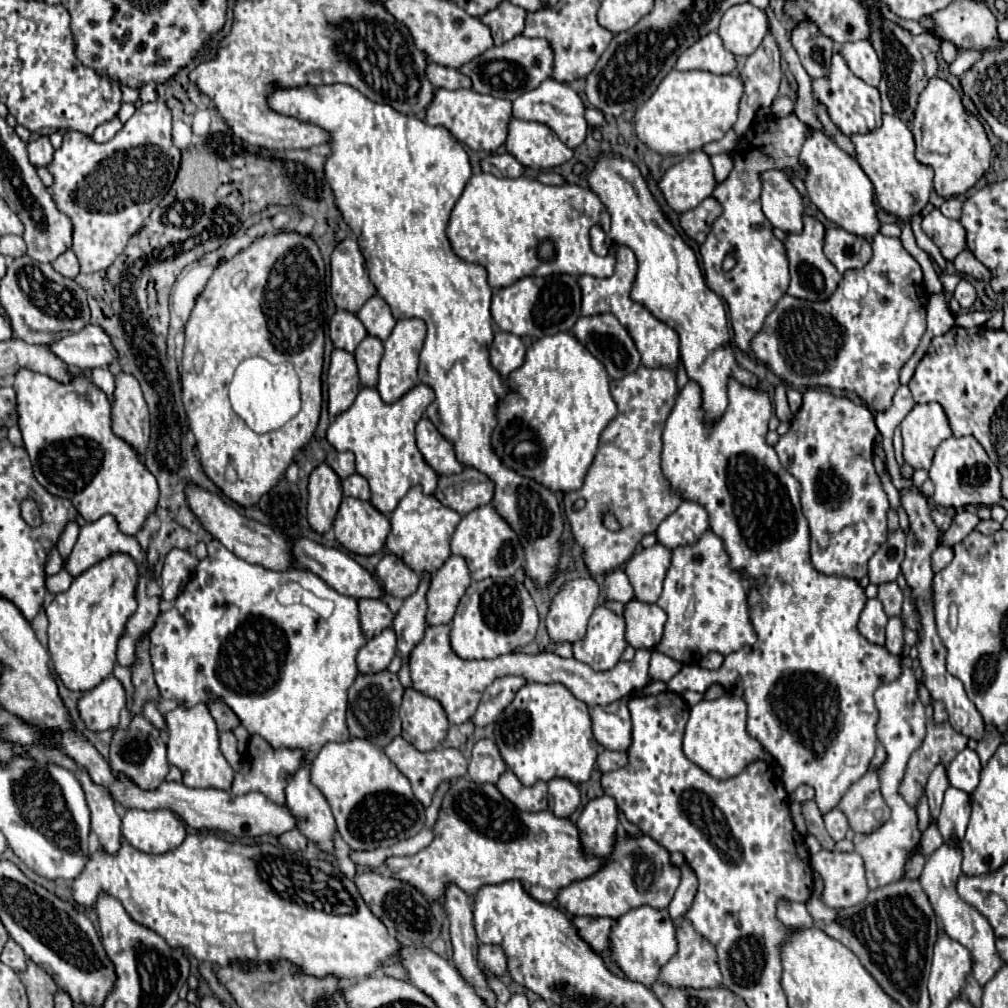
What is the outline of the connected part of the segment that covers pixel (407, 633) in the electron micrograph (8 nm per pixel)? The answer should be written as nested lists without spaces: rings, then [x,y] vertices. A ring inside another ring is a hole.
[[[426,574],[420,580],[418,590],[408,596],[400,608],[400,612],[394,618],[394,632],[398,636],[398,656],[402,658],[402,668],[398,672],[398,678],[402,682],[404,688],[412,686],[410,680],[410,668],[408,668],[408,660],[410,660],[410,650],[414,650],[414,646],[422,640],[422,634],[426,630],[426,592],[428,592],[428,584],[430,584],[430,576]]]

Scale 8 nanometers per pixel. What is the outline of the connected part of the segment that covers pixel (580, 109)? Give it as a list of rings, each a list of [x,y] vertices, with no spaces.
[[[544,80],[536,90],[530,90],[518,96],[512,102],[512,110],[514,110],[514,116],[520,120],[534,120],[550,126],[568,148],[578,148],[586,140],[586,134],[588,134],[588,122],[584,118],[586,108],[580,96],[566,84],[560,84],[556,80]]]

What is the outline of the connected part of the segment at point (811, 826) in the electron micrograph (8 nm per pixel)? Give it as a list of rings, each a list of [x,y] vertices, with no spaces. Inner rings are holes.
[[[806,802],[806,804],[802,806],[802,812],[804,812],[804,818],[806,818],[808,832],[818,838],[818,842],[822,844],[824,850],[830,850],[830,852],[832,852],[834,846],[836,846],[836,842],[828,836],[826,828],[824,828],[824,822],[822,822],[822,814],[820,814],[816,802]]]

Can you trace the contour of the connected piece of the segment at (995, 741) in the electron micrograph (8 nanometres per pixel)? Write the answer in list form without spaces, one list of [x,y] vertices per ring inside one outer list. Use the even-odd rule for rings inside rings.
[[[988,724],[988,732],[994,732],[994,734],[990,734],[990,738],[988,738],[988,740],[978,742],[978,748],[976,748],[976,752],[978,752],[978,756],[980,756],[982,766],[986,766],[986,762],[994,756],[994,750],[996,750],[996,748],[1000,746],[1000,742],[1002,742],[1002,738],[1000,738],[1000,734],[998,734],[998,730],[996,730],[994,726],[990,726],[990,724]]]

